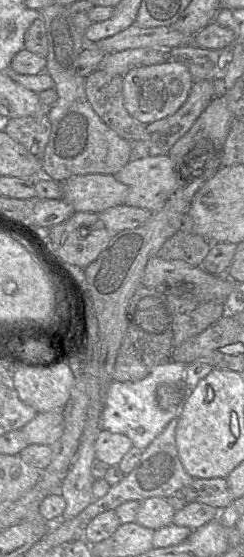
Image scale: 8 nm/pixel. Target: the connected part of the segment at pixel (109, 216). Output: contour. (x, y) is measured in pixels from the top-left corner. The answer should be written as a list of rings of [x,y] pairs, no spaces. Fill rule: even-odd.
[[[118,205],[108,208],[98,215],[109,231],[120,232],[144,224],[150,218],[151,212],[138,207]]]

